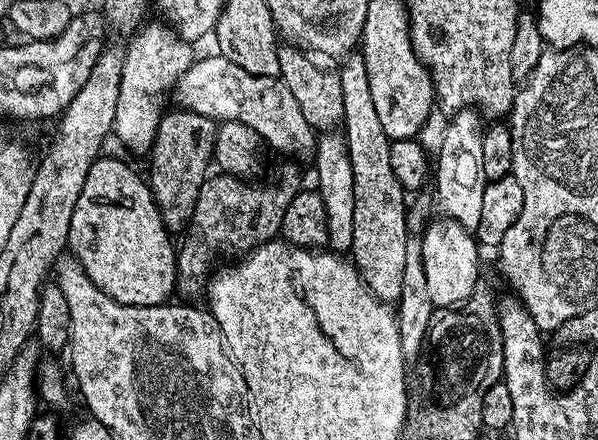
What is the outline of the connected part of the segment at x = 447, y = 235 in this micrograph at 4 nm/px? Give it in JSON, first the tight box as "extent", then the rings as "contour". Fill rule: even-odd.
{"extent":[419,220,481,307],"contour":[[[433,220],[419,238],[420,254],[426,271],[426,287],[430,290],[433,306],[459,307],[478,288],[479,281],[476,280],[480,277],[481,250],[475,236],[463,229],[457,221],[439,220]]]}

